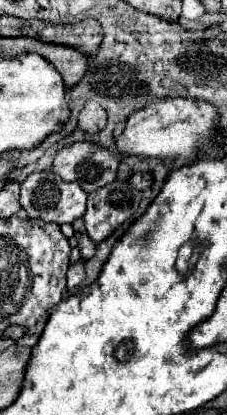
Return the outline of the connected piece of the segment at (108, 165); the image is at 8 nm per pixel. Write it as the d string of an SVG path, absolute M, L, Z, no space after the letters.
M79 141L63 147L53 163L53 171L65 181L77 181L85 193L93 193L115 181L121 155L99 147L97 143Z

